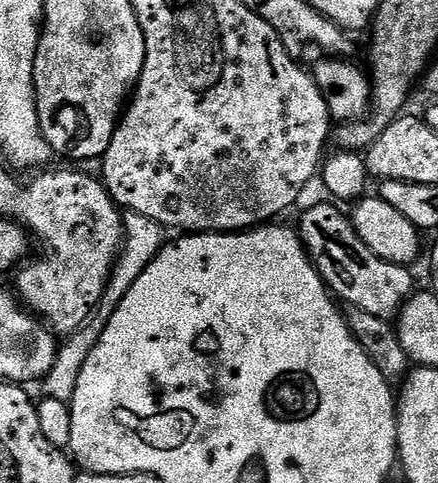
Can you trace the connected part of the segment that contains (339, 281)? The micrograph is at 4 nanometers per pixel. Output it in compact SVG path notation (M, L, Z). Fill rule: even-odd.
M329 204L312 206L303 215L300 228L302 243L325 281L326 288L339 302L360 307L360 311L369 311L372 315L387 319L397 318L402 306L416 292L411 270L405 265L393 265L380 259L380 255L372 252L364 239L360 239L354 230L353 220L347 214L345 217L337 204Z

